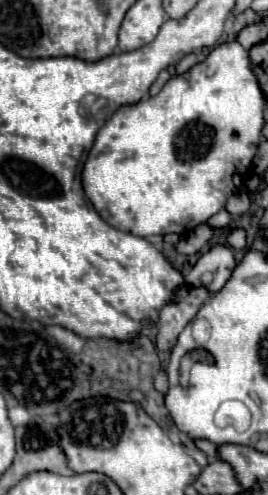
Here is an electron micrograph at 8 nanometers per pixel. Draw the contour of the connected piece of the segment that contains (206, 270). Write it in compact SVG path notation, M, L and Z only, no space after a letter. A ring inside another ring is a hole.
M216 244L198 258L190 274L184 276L184 280L186 284L204 286L210 290L210 294L216 294L230 278L234 266L236 266L236 260L232 250L228 246Z

